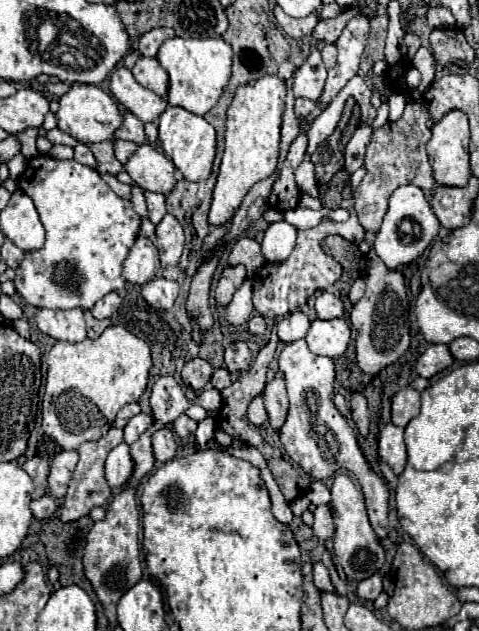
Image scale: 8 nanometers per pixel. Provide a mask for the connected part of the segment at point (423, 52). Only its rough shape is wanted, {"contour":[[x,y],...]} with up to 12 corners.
{"contour":[[421,46],[413,66],[421,72],[423,94],[435,76],[435,60],[427,46]]}

